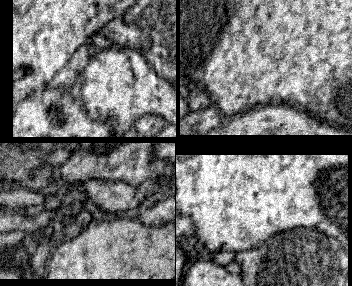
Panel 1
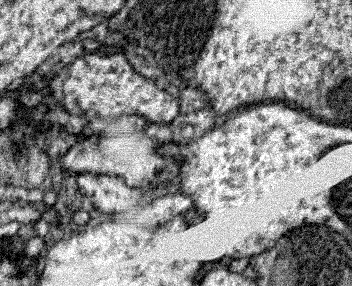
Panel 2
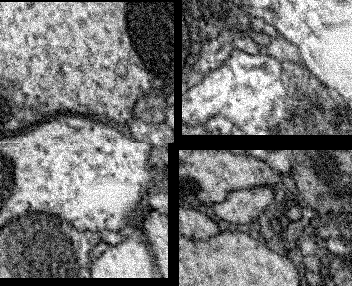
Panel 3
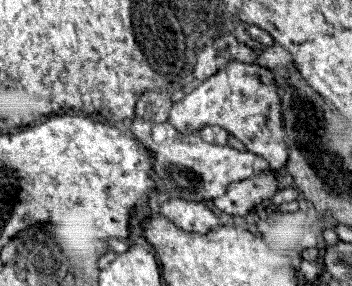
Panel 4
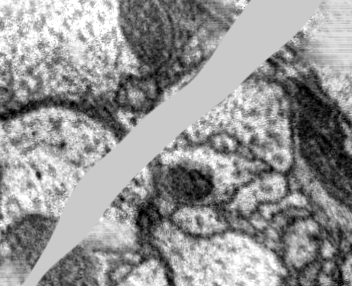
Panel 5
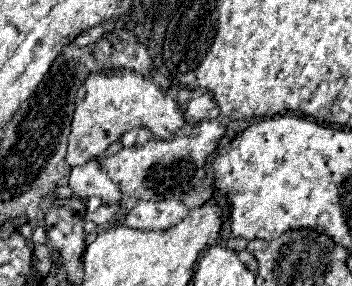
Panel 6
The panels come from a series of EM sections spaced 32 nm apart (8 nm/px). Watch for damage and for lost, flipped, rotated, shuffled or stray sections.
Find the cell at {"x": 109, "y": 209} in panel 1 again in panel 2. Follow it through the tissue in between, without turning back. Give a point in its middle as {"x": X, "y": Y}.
{"x": 105, "y": 193}

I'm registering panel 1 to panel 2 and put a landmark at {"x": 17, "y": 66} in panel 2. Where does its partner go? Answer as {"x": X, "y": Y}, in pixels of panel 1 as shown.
{"x": 38, "y": 73}

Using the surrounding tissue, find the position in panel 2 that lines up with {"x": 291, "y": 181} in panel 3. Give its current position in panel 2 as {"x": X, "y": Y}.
{"x": 55, "y": 161}

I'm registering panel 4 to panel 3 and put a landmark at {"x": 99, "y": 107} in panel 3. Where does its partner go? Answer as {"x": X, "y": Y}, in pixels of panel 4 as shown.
{"x": 102, "y": 105}

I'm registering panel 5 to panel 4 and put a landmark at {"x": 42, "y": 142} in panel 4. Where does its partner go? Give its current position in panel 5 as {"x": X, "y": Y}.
{"x": 26, "y": 129}

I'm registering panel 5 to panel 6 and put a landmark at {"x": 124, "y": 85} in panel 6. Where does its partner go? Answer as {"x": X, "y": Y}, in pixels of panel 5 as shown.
{"x": 241, "y": 95}

